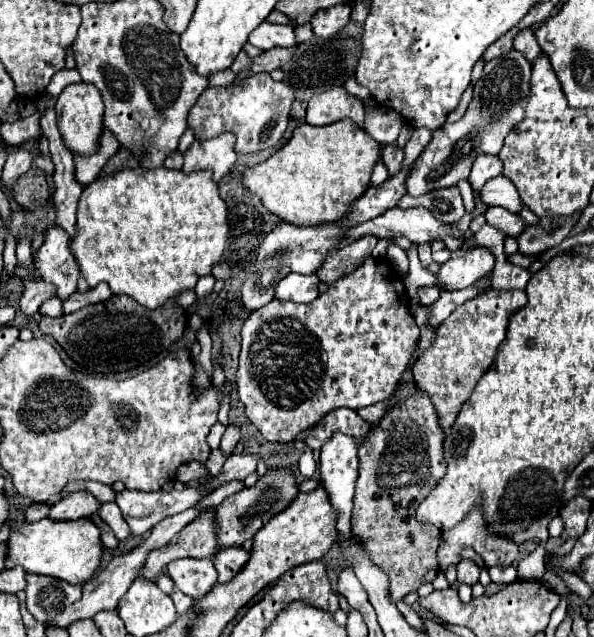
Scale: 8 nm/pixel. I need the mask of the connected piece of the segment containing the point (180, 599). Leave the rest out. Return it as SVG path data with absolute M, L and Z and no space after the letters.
M175 590L175 592L171 594L171 598L173 598L179 614L185 614L185 612L189 612L189 610L195 606L195 600L193 600L191 596L185 596L185 594L179 592L179 590Z

